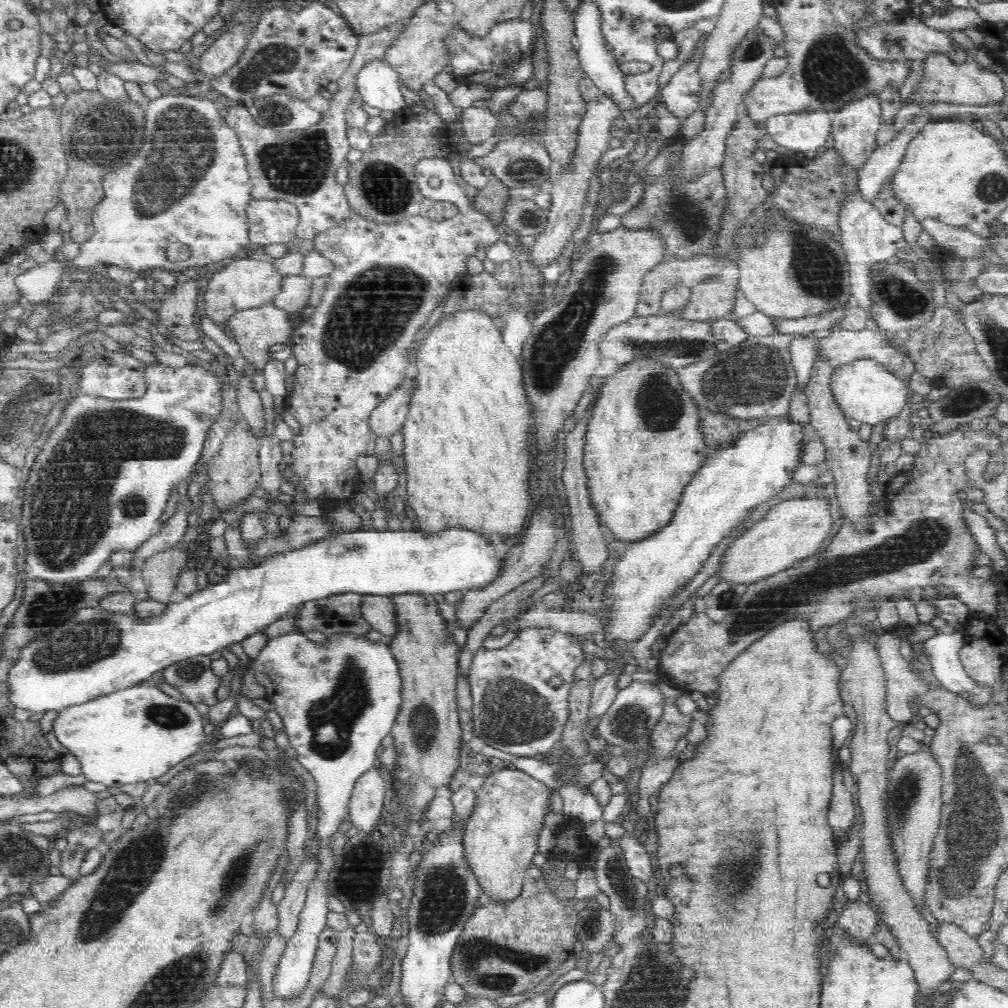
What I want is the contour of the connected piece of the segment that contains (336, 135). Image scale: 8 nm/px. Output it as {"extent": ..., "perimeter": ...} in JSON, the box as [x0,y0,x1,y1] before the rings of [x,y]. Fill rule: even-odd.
{"extent":[224,20,406,241],"perimeter":[[[398,20],[392,26],[388,26],[384,30],[378,30],[374,34],[359,35],[354,58],[351,60],[348,70],[345,70],[343,76],[337,80],[338,91],[335,94],[327,94],[329,96],[329,108],[321,113],[321,119],[316,124],[308,128],[302,128],[292,134],[283,131],[270,132],[268,127],[264,128],[264,126],[260,126],[254,121],[253,116],[244,104],[230,104],[224,110],[225,121],[238,136],[242,151],[244,151],[244,157],[246,157],[246,167],[248,167],[248,174],[250,175],[250,181],[252,181],[252,192],[250,192],[252,199],[283,200],[295,206],[299,212],[299,223],[295,232],[297,239],[311,241],[316,233],[335,227],[336,224],[341,223],[341,220],[354,214],[353,208],[345,197],[345,188],[336,181],[336,172],[338,172],[342,162],[346,161],[346,154],[351,150],[347,138],[346,108],[351,105],[352,98],[356,96],[358,72],[372,60],[383,58],[391,42],[402,32],[405,26],[406,21]]]}

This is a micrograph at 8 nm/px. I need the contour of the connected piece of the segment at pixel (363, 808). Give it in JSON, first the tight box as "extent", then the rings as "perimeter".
{"extent":[348,768,386,833],"perimeter":[[[378,768],[364,772],[356,780],[348,802],[351,819],[349,825],[354,825],[364,833],[375,832],[384,808],[384,794],[386,794],[386,780],[380,776]]]}

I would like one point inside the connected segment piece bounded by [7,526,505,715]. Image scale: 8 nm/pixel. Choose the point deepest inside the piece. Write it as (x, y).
(96, 652)

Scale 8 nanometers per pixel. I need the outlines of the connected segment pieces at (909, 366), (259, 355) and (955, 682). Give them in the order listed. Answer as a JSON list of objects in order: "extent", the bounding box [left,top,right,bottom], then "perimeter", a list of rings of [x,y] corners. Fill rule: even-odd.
[{"extent":[818,328,915,379],"perimeter":[[[839,328],[830,336],[820,338],[818,344],[819,348],[822,349],[822,358],[828,360],[828,363],[830,363],[835,370],[857,359],[874,359],[876,362],[884,364],[884,367],[893,375],[908,379],[915,372],[914,362],[909,359],[909,356],[906,356],[907,354],[905,352],[899,352],[899,350],[897,351],[890,345],[888,340],[890,336],[890,333],[878,328],[876,328],[875,331],[870,331],[868,328],[862,331],[850,331]]]},{"extent":[221,302,293,372],"perimeter":[[[272,302],[236,311],[236,314],[228,318],[227,324],[221,325],[221,328],[240,346],[241,356],[246,359],[247,364],[261,372],[271,359],[267,351],[276,344],[288,344],[293,332],[293,327],[288,321],[288,312]]]},{"extent":[922,630,992,703],"perimeter":[[[958,630],[956,633],[936,634],[927,639],[922,652],[928,654],[933,673],[946,690],[963,695],[971,703],[988,702],[992,693],[988,688],[976,685],[960,662],[959,652],[964,645],[964,634]]]}]

